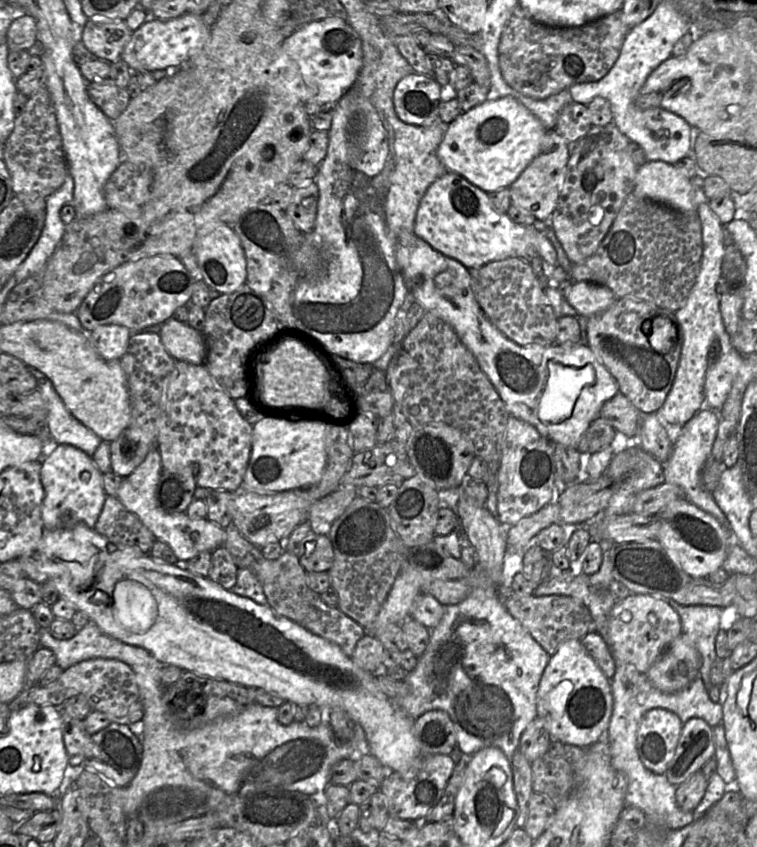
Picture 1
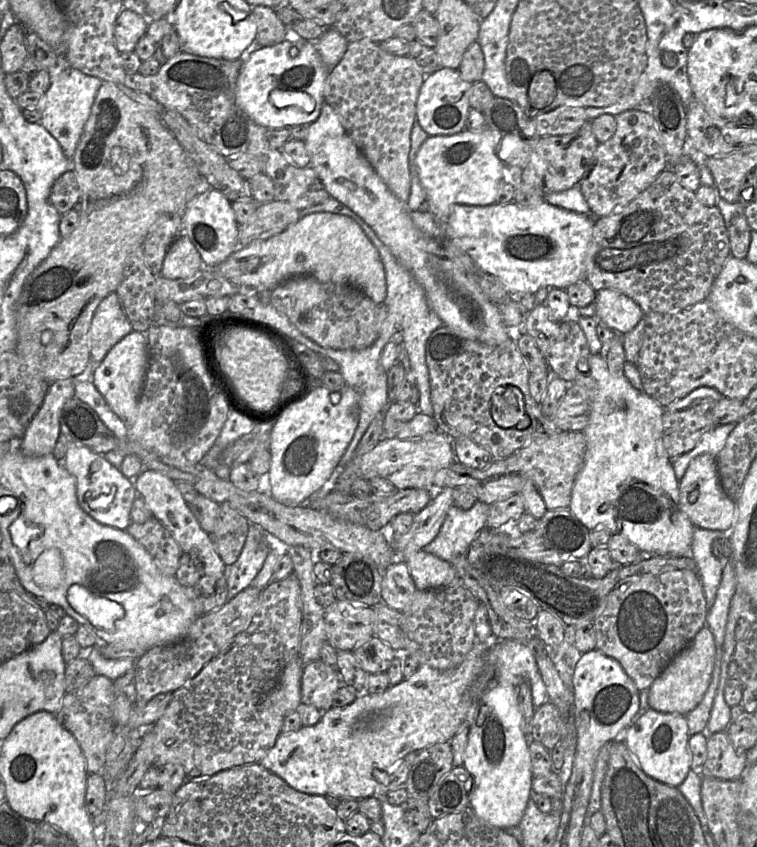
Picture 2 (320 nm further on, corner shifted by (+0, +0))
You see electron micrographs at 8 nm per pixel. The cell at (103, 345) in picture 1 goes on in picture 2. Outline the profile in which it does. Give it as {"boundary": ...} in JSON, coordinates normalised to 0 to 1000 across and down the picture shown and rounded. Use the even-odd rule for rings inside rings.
{"boundary":[[[176,390],[160,400],[123,436],[123,453],[149,486],[165,499],[177,496],[182,471],[196,433],[196,411],[192,393]]]}

